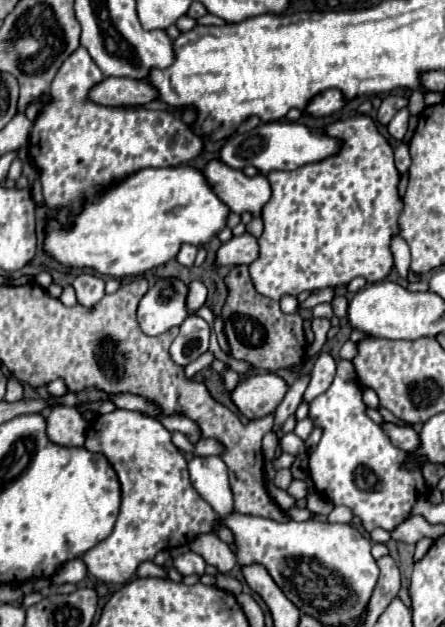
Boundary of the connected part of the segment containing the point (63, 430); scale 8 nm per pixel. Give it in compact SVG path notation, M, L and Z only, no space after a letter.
M53 407L47 415L47 437L63 447L81 447L87 421L75 407Z

